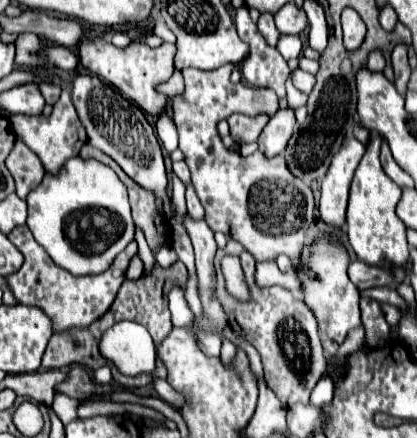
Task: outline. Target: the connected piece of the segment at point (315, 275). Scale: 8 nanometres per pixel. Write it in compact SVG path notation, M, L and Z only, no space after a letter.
M326 236L318 238L318 242L310 248L310 252L312 254L308 260L308 272L304 278L304 302L314 312L320 330L328 334L334 342L342 344L348 332L360 326L360 308L358 308L360 292L358 288L354 288L354 284L346 276L346 270L350 264L348 252L344 246L328 240Z

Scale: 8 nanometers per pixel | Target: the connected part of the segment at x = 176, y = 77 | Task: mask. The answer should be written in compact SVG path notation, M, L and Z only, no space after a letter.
M175 70L169 81L163 83L157 90L160 90L160 93L167 95L169 98L182 94L184 90L184 81L181 72Z

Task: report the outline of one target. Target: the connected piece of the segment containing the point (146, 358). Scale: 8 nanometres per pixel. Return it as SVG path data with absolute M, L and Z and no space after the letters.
M130 320L108 328L100 340L100 354L124 376L152 374L156 368L156 348L148 330Z

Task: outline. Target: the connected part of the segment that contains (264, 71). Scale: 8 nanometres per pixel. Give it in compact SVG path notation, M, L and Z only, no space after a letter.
M246 6L236 10L236 28L238 36L250 46L250 52L246 60L242 60L242 76L250 86L262 86L272 88L278 98L286 96L284 82L290 74L290 68L282 54L268 46L264 36L258 32L256 24L250 20L250 14Z

